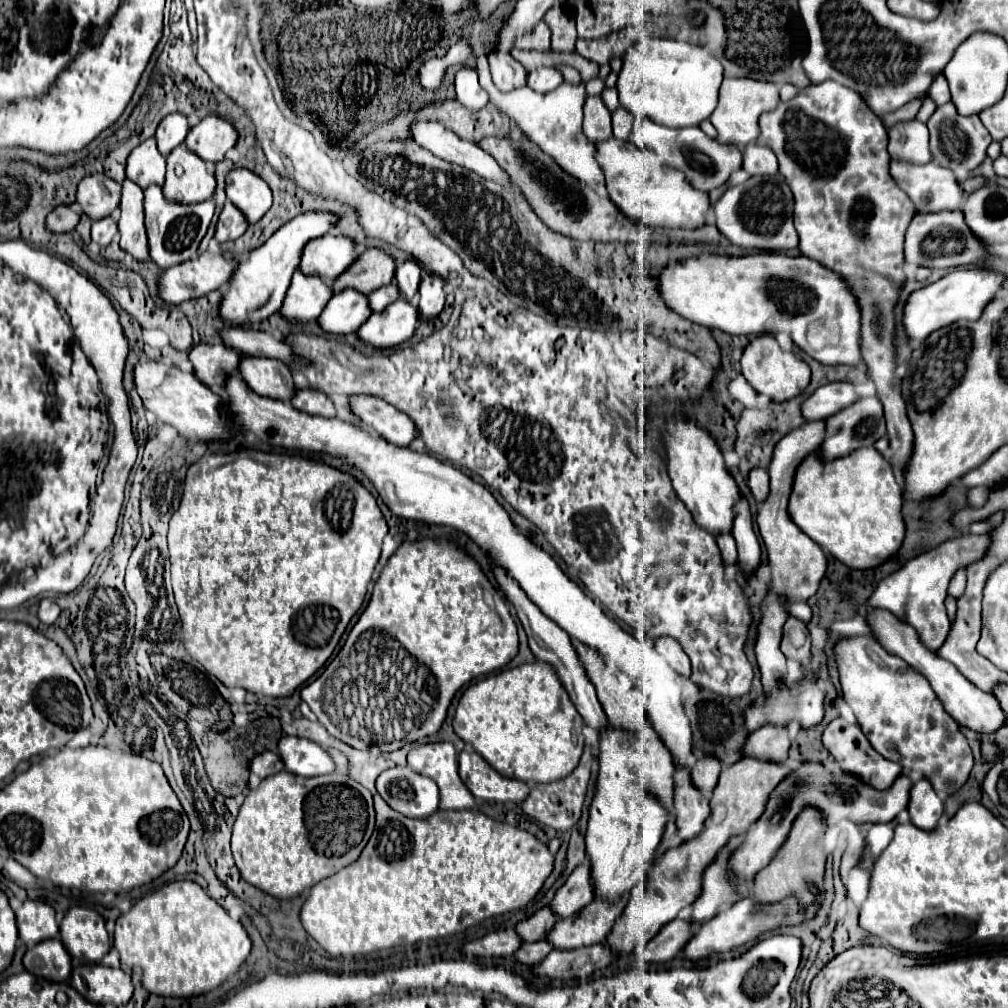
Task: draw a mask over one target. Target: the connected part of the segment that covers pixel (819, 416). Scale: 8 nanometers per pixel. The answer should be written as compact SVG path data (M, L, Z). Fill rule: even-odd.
M831 382L817 388L801 406L805 420L825 420L835 412L851 406L857 400L853 384L849 382Z

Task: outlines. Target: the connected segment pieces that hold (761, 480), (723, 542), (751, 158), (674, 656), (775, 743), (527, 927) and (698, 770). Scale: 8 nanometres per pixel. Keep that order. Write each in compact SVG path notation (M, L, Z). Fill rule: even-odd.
M753 468L749 472L749 488L755 496L755 500L765 500L767 492L769 492L769 476L767 476L767 468Z
M725 532L725 534L717 534L717 544L721 548L721 554L723 554L723 562L727 566L733 566L737 562L737 546L735 546L735 538L731 532Z
M751 142L743 150L743 170L751 176L775 174L777 172L777 158L769 146L761 146L757 142Z
M667 636L667 638L659 638L659 640L655 642L655 650L669 662L669 666L671 666L677 674L681 674L681 676L685 676L685 678L691 676L689 658L685 656L685 652L683 652L683 648L681 648L681 644L679 644L677 640L671 640L669 636Z
M765 724L751 732L747 738L747 748L743 748L743 756L755 756L761 760L785 762L789 750L789 736L785 726Z
M541 908L529 920L521 920L515 926L515 932L523 942L539 942L539 940L547 938L547 932L553 928L555 922L557 920L555 920L555 916L551 916L551 910Z
M697 760L695 768L691 768L691 782L697 790L709 794L717 786L721 772L721 764L717 760Z

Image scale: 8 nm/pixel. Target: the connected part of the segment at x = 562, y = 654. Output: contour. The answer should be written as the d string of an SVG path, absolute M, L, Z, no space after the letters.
M491 562L491 566L493 566L495 578L497 578L499 586L501 586L503 596L505 596L507 602L513 604L515 610L517 610L517 616L519 616L519 620L521 620L525 632L527 632L529 646L531 646L535 658L537 658L537 660L543 660L543 662L549 662L549 664L553 664L553 666L557 668L557 674L559 674L559 678L561 678L561 682L563 682L563 686L565 686L565 690L569 692L571 702L575 704L577 712L583 716L583 720L585 720L591 728L595 728L597 732L605 730L605 728L609 726L607 716L605 716L605 712L603 712L603 708L601 708L601 704L599 704L599 700L597 700L597 694L595 694L593 684L587 680L587 672L583 672L583 664L579 664L579 658L577 658L577 652L575 652L573 646L571 646L569 634L563 632L563 630L561 630L553 620L549 620L545 614L541 614L541 610L539 610L535 604L527 602L527 600L529 600L527 594L523 594L521 588L519 588L509 576L505 576L505 572L503 572L501 568L497 568L493 562Z

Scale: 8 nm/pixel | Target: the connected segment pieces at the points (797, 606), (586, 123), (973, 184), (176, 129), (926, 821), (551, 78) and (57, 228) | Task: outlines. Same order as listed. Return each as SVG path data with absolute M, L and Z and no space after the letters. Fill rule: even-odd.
M797 600L789 607L789 615L807 623L811 620L812 611L804 601Z
M587 96L583 112L583 134L591 142L607 140L611 136L611 112L603 104L601 96Z
M981 176L959 180L959 186L963 188L963 192L965 192L965 194L971 194L973 190L977 190L977 188L981 188L981 186L985 186L985 184L989 184L989 180L985 180L985 178L981 178Z
M169 114L169 116L165 116L161 120L161 124L159 124L159 128L157 128L157 134L155 134L159 152L163 156L169 156L173 148L183 144L187 132L189 132L187 116L183 116L183 114Z
M923 778L923 780L913 784L911 798L909 798L909 808L907 810L911 814L911 822L917 828L933 830L937 826L937 820L943 814L943 802L935 794L935 790L933 790L929 780Z
M537 68L529 74L529 86L535 92L551 92L555 90L559 84L563 82L563 76L559 70L555 68Z
M57 206L49 216L47 216L47 228L51 232L71 232L79 224L79 214L73 212L69 206Z

